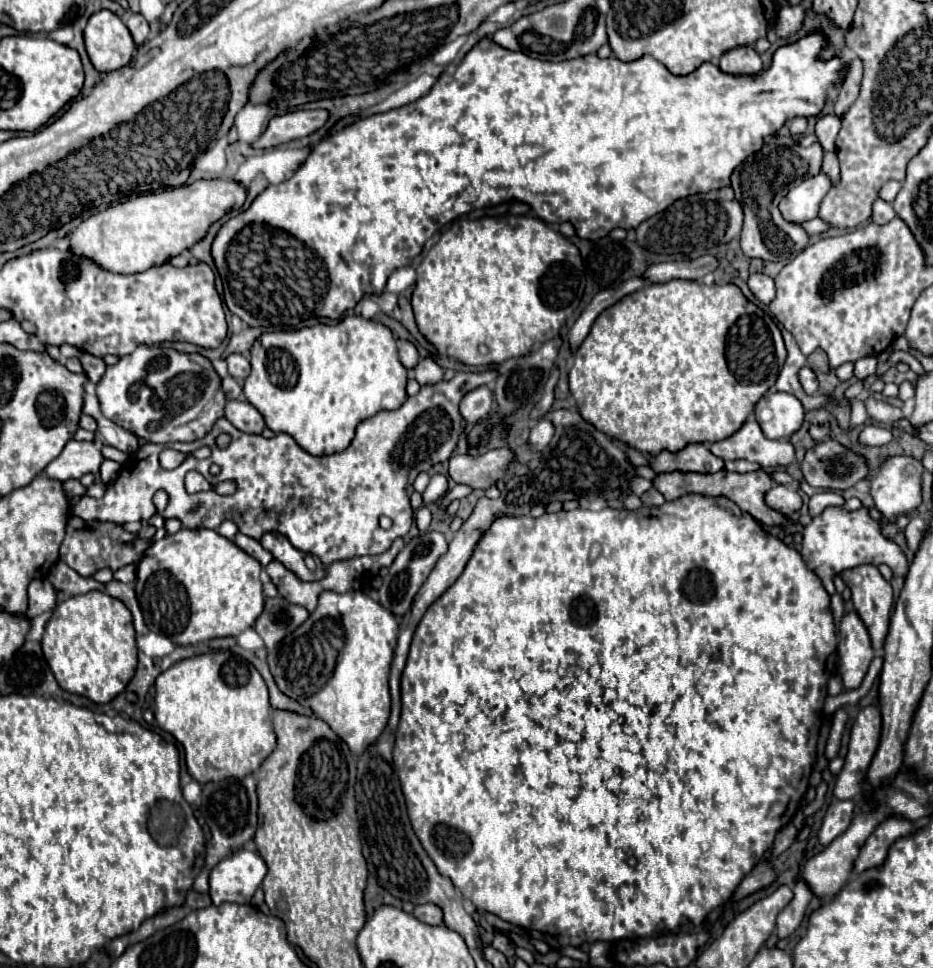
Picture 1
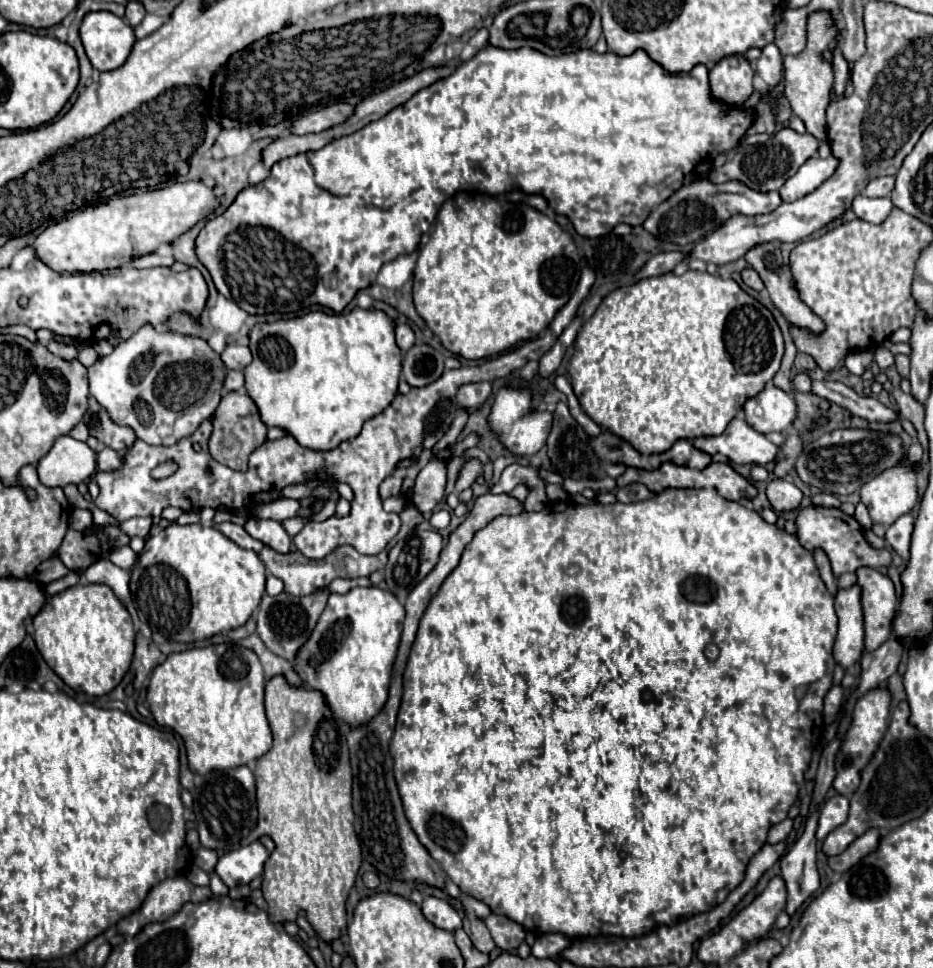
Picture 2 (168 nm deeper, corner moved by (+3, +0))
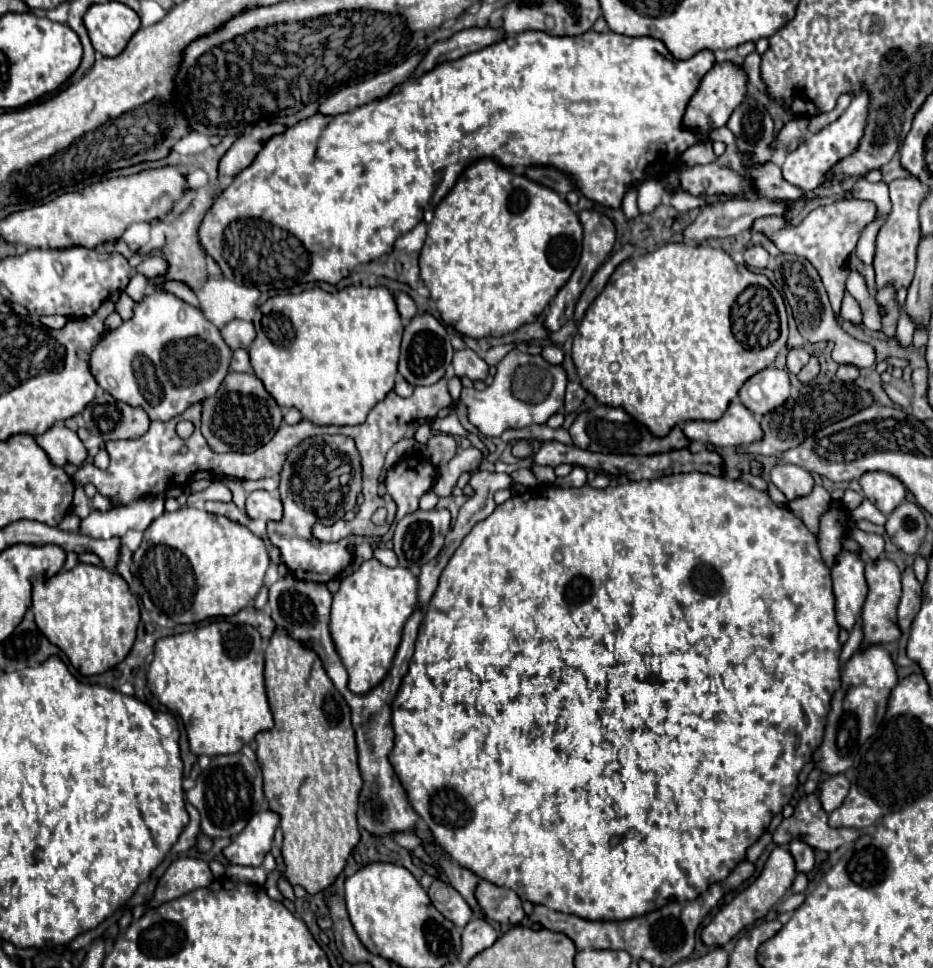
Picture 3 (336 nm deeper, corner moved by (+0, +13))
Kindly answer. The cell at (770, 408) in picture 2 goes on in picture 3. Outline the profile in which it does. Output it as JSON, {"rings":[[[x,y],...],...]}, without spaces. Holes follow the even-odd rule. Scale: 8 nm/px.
{"rings":[[[767,367],[755,373],[739,391],[741,403],[755,415],[765,415],[789,399],[791,381],[787,371]]]}

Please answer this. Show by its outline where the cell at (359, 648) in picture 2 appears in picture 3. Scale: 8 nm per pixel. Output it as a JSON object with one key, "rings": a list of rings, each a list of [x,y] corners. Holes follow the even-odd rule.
{"rings":[[[369,559],[353,575],[341,581],[339,591],[333,595],[329,631],[333,637],[335,649],[349,673],[349,691],[353,691],[355,695],[365,695],[385,679],[385,675],[391,669],[397,645],[401,641],[403,625],[413,613],[415,605],[417,605],[417,577],[409,569],[403,569],[403,567],[389,569],[381,565],[377,559]]]}

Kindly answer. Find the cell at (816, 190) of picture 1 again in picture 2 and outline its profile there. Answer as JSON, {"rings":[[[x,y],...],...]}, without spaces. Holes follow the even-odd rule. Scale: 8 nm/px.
{"rings":[[[812,156],[808,158],[800,170],[788,178],[784,182],[784,186],[780,188],[780,196],[784,202],[794,202],[802,196],[806,196],[808,192],[816,190],[826,178],[830,178],[834,174],[838,166],[838,158],[828,156],[828,158],[820,158],[820,156]]]}

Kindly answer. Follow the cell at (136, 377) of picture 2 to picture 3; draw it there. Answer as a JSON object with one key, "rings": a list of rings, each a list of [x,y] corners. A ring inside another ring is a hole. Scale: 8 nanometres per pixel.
{"rings":[[[155,291],[135,305],[131,321],[103,335],[89,363],[95,381],[117,401],[143,407],[151,421],[169,421],[189,405],[203,403],[217,393],[229,371],[231,355],[219,329],[197,307],[183,303],[173,293]]]}

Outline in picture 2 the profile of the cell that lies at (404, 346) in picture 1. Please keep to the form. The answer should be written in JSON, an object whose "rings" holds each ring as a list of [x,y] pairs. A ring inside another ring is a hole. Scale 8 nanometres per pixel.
{"rings":[[[398,324],[396,326],[396,342],[402,350],[410,350],[410,346],[414,346],[414,330],[408,324]]]}

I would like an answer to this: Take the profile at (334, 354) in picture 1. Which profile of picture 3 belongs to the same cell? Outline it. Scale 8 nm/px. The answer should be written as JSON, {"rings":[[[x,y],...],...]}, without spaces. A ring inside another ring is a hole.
{"rings":[[[345,287],[337,293],[309,289],[299,295],[267,299],[255,313],[257,331],[249,347],[255,375],[281,407],[295,407],[315,425],[361,425],[395,383],[403,323],[395,299],[385,287]]]}

